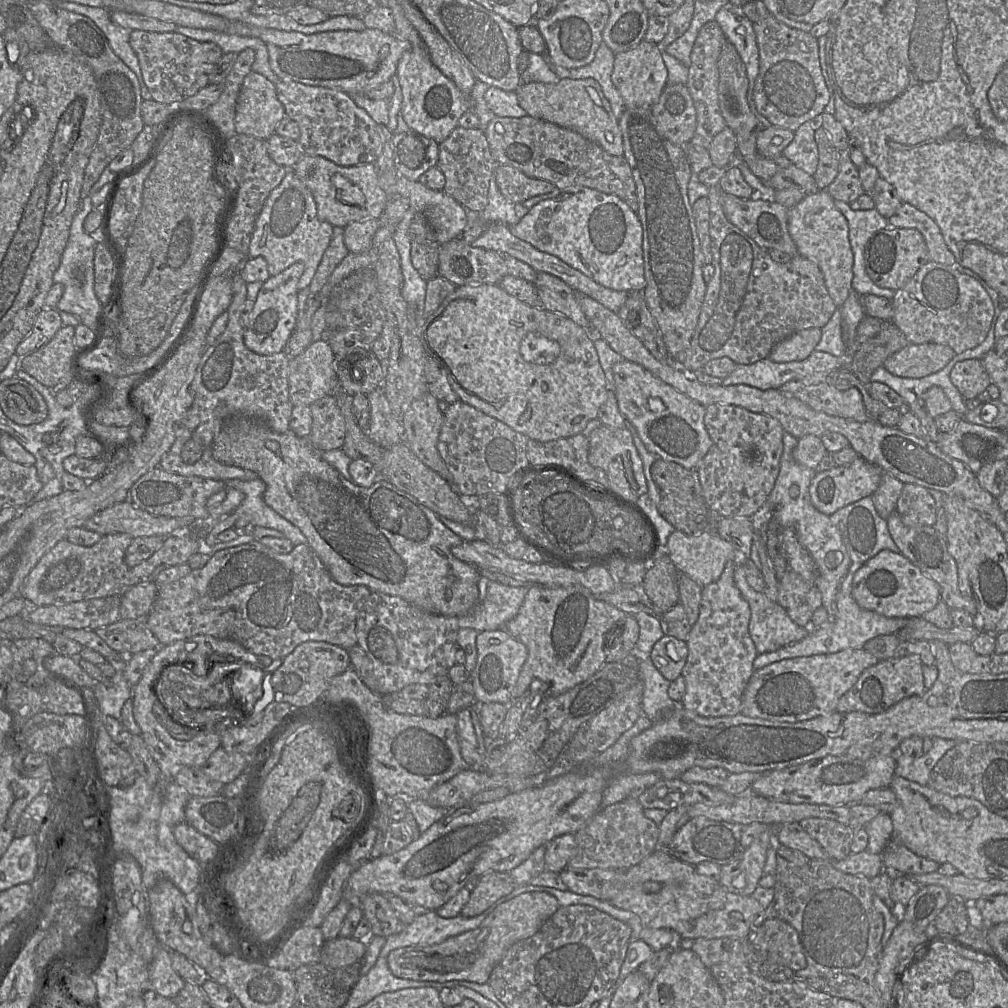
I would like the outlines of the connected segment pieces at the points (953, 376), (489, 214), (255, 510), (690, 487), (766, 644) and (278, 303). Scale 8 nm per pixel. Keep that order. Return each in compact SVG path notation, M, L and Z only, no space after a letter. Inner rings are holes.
M977 358L957 362L949 375L952 383L966 400L975 399L991 384L981 359Z
M495 174L490 179L487 199L487 205L485 206L483 211L480 212L480 221L485 224L485 231L481 234L481 236L479 236L471 243L473 247L494 250L503 255L512 256L528 264L536 272L545 272L561 279L575 292L580 292L596 300L609 310L615 313L619 311L620 307L626 301L629 292L616 291L604 287L601 284L595 282L590 277L580 272L579 270L571 267L558 257L538 250L528 242L517 238L511 233L511 227L519 222L519 218L517 217L514 210L515 204L507 200L500 192L496 183Z
M256 478L251 481L231 479L225 488L234 488L244 495L242 503L235 509L239 516L247 516L249 528L261 526L280 531L294 546L307 544L307 539L298 527L279 515L264 501L265 483Z
M657 458L650 471L660 493L658 511L676 530L687 535L712 530L711 512L704 499L697 470L689 470L676 462Z
M737 555L735 561L736 569L734 572L734 581L750 607L751 616L749 623L749 634L758 654L774 652L806 637L809 634L809 628L804 628L797 625L789 617L786 610L777 602L770 601L764 593L757 592L749 586L743 568L743 563L746 559L748 558Z
M296 262L276 276L270 276L254 300L248 323L243 328L245 346L259 355L282 352L295 327L298 317L297 284L305 269L303 262Z

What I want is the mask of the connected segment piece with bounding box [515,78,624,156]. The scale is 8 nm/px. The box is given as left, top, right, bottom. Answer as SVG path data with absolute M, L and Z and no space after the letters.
M592 78L559 79L557 83L522 83L515 90L519 105L528 116L573 130L613 156L623 156L623 137L610 103Z

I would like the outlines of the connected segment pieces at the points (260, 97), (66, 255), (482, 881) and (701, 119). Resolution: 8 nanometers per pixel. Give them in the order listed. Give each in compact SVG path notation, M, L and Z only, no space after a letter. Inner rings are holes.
M250 71L243 80L236 103L236 133L267 140L285 115L275 84Z
M89 195L80 199L79 207L70 226L69 237L62 253L59 267L53 274L53 283L64 285L64 292L56 308L77 316L80 323L94 330L96 316L100 310L99 302L94 291L94 251L96 240L84 231L83 223L87 215L93 210Z
M488 872L479 877L478 884L470 893L468 902L459 915L475 917L484 912L499 898L517 887L509 872Z
M716 21L706 23L699 31L690 55L691 65L688 72L687 87L696 108L696 130L689 143L709 148L713 138L727 127L721 114L718 101L719 73L717 62L727 39Z

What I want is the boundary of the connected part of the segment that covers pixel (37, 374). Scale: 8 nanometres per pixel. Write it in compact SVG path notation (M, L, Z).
M62 326L54 337L44 346L21 359L21 369L38 382L48 387L53 396L71 384L70 358L74 348L75 327Z

